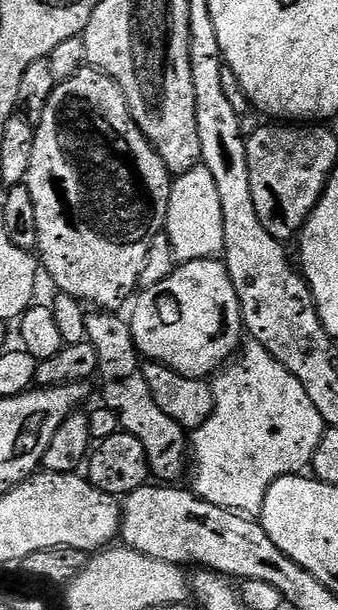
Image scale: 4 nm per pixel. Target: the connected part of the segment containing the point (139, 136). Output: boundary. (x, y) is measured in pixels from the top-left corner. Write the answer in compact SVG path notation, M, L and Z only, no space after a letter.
M84 67L79 73L72 75L72 79L55 84L52 95L48 99L48 107L44 107L34 131L32 163L28 166L28 175L24 184L28 195L32 195L32 207L36 207L36 235L38 236L36 257L45 276L47 273L54 280L55 290L58 293L72 295L78 301L98 311L121 310L121 305L126 300L129 302L139 288L140 271L144 271L144 259L148 259L148 247L152 243L152 239L166 228L172 174L132 119L130 108L120 87L107 73L101 73L99 69L93 67Z

